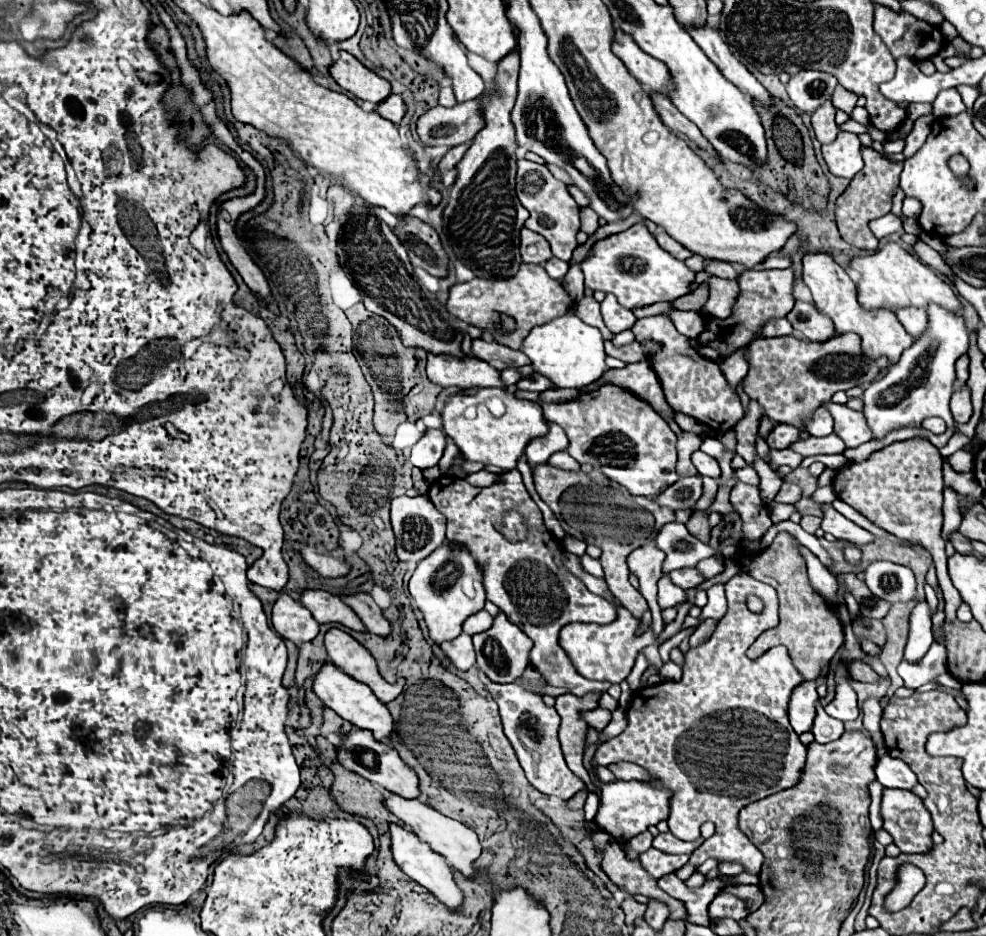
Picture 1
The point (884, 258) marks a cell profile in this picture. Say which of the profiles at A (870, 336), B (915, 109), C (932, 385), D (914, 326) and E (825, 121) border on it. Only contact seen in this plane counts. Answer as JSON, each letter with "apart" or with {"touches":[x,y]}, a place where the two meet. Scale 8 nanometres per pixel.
{"A":{"touches":[864,307]},"B":"apart","C":{"touches":[943,307]},"D":{"touches":[910,306]},"E":"apart"}

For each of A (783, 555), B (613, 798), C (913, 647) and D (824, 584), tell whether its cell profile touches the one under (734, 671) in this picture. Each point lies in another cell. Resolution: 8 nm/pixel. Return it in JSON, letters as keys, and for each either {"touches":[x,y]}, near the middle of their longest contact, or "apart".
{"A":{"touches":[770,627]},"B":{"touches":[668,799]},"C":"apart","D":"apart"}

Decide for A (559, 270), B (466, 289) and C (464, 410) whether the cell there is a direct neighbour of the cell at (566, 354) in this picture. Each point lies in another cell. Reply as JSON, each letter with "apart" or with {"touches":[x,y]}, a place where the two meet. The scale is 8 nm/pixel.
{"A":"apart","B":{"touches":[541,324]},"C":"apart"}

